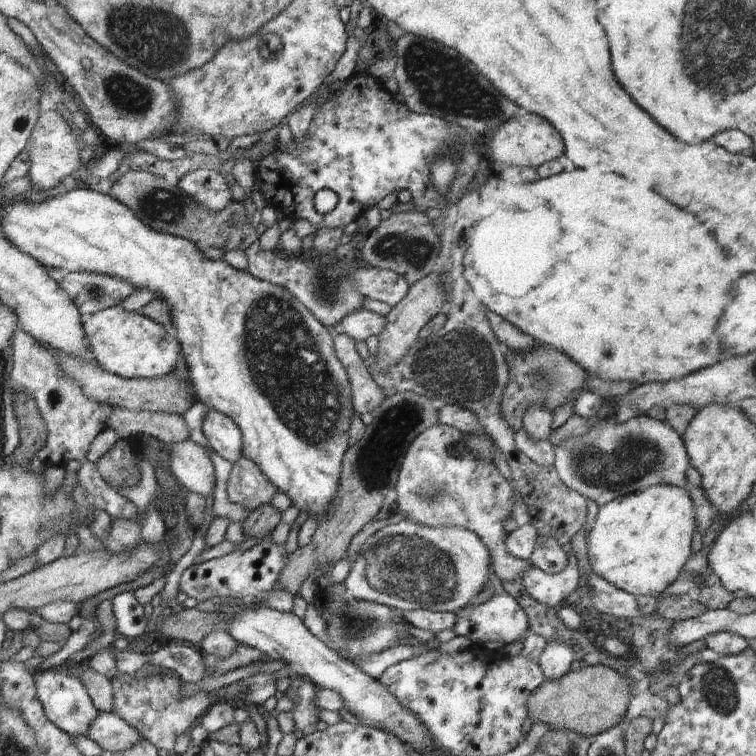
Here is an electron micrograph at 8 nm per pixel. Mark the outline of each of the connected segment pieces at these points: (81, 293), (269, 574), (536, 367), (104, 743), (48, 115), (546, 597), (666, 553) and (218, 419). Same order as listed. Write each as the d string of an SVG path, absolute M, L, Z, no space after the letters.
M82 271L66 272L58 285L66 291L82 317L119 306L136 289L128 281Z
M266 536L266 538L258 540L258 544L251 549L245 551L236 550L233 553L228 553L224 557L189 566L181 575L179 588L186 596L196 598L198 603L210 599L213 601L214 599L221 600L222 598L241 598L245 602L254 599L256 601L264 601L266 606L278 612L292 613L294 596L289 592L282 591L277 584L278 575L284 568L289 556L290 555L284 555L283 545L276 545L271 536Z
M541 344L540 347L529 349L529 352L524 354L506 350L505 357L507 358L509 379L501 398L501 411L515 433L523 428L523 413L530 403L544 403L553 414L556 407L571 397L578 398L582 388L586 392L584 381L592 379L567 354L548 345Z
M98 713L89 729L88 738L97 742L105 751L123 753L134 747L143 738L141 734L116 713Z
M39 108L36 124L33 126L30 138L25 146L26 154L30 157L30 169L27 172L32 187L39 190L50 190L75 173L80 162L80 146L77 134L56 111L45 111Z
M567 548L567 567L560 573L548 574L531 564L524 573L522 584L528 594L541 605L547 607L561 606L569 594L579 591L576 552Z
M668 482L619 496L599 508L594 527L588 532L587 548L592 572L635 597L646 595L657 598L679 577L684 564L693 554L691 541L696 528L693 502L685 488Z
M208 409L202 422L202 432L209 445L226 460L234 463L241 457L242 433L228 415Z

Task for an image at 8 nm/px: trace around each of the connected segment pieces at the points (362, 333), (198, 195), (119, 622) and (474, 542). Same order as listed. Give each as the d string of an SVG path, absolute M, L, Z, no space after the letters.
M360 309L344 317L336 330L346 333L358 342L365 341L368 336L379 337L386 327L385 316L367 309Z
M200 168L187 173L178 186L211 211L221 211L233 200L226 176L218 170Z
M125 591L116 595L113 598L113 611L119 636L138 636L144 633L146 616L133 592Z
M403 519L397 524L386 525L383 529L376 531L364 542L361 547L360 554L352 564L352 569L349 571L346 580L344 580L342 584L345 586L345 590L348 596L354 594L354 596L356 596L356 599L362 599L363 601L379 603L380 600L376 600L376 598L378 598L376 594L388 593L390 596L396 595L398 598L414 603L418 609L426 609L429 611L441 613L458 614L467 605L471 604L470 600L472 600L476 594L482 592L482 590L486 588L486 584L488 584L488 580L490 580L488 577L490 574L490 558L491 556L489 550L484 546L484 543L480 540L480 537L468 529L458 527L427 527L418 524L417 522Z

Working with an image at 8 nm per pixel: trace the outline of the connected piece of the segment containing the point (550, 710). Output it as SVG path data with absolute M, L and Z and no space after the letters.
M604 665L568 671L562 678L546 679L528 697L527 711L534 722L541 720L548 729L572 731L584 737L594 736L622 723L631 699L629 680Z

